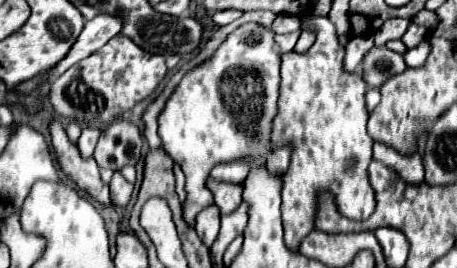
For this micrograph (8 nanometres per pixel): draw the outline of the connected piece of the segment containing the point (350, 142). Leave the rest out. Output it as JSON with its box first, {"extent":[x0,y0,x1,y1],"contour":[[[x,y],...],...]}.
{"extent":[273,16,375,251],"contour":[[[313,16],[301,29],[316,30],[317,41],[305,51],[289,51],[283,55],[281,63],[281,97],[279,97],[279,113],[273,121],[273,147],[293,145],[291,165],[283,173],[283,227],[285,227],[285,243],[289,249],[297,251],[301,239],[313,229],[313,219],[317,211],[317,195],[329,191],[335,197],[337,209],[341,215],[349,219],[365,219],[375,211],[375,193],[367,181],[367,167],[371,163],[371,145],[373,139],[367,133],[367,105],[365,91],[367,85],[361,75],[343,71],[343,55],[345,49],[337,41],[337,29],[327,17]]]}

